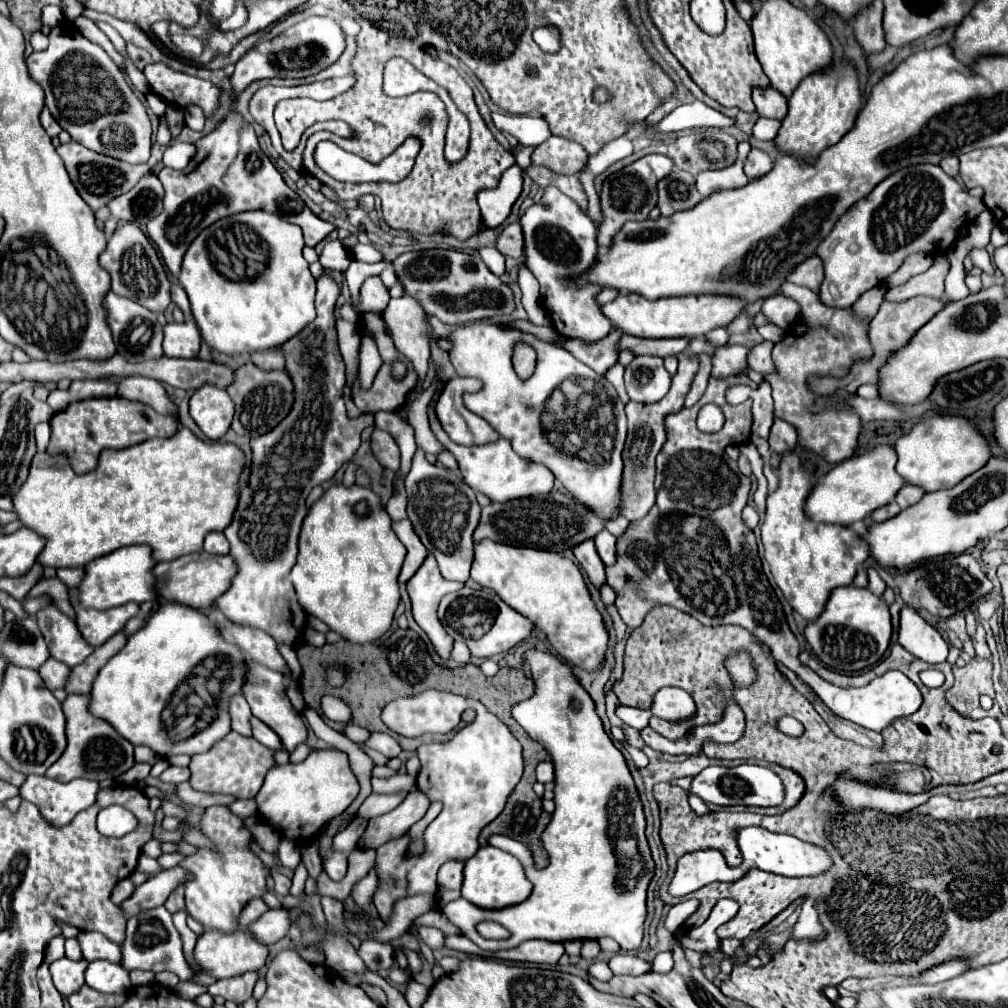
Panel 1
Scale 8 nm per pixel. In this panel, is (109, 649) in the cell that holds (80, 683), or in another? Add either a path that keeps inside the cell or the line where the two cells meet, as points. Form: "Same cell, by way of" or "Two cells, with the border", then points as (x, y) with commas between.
Same cell, by way of (81, 685), (87, 679)

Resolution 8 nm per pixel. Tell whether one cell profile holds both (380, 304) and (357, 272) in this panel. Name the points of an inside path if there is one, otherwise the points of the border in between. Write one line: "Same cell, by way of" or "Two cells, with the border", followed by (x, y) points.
Two cells, with the border (353, 305), (357, 304), (360, 301), (360, 291), (364, 281), (366, 281), (368, 277), (375, 277), (376, 275), (379, 275)

